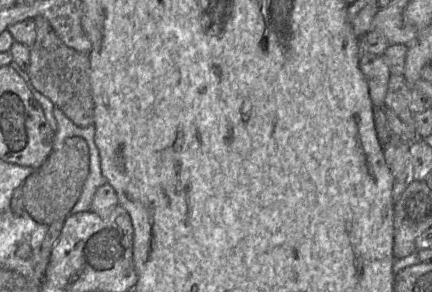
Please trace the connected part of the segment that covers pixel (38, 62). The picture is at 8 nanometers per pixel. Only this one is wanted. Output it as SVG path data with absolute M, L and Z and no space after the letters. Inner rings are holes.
M35 17L36 40L30 48L27 73L32 85L59 107L76 125L94 125L94 102L90 86L89 53L82 53L65 45L44 17Z

